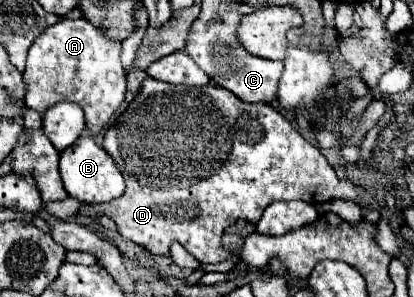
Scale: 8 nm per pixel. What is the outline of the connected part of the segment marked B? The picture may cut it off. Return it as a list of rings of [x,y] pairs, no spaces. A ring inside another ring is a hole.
[[[88,136],[78,138],[78,142],[74,142],[74,146],[68,146],[64,152],[60,152],[60,178],[64,182],[68,196],[76,198],[82,204],[110,202],[124,194],[122,172],[116,168],[114,160],[106,154],[106,150],[100,148]]]

